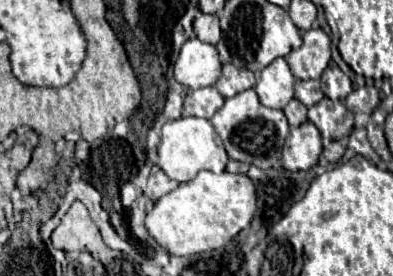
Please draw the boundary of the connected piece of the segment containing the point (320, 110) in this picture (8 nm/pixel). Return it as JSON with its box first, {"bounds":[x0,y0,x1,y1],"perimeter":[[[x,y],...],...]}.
{"bounds":[309,100,353,140],"perimeter":[[[321,100],[309,108],[309,120],[327,140],[341,140],[353,130],[353,114],[337,100]]]}

